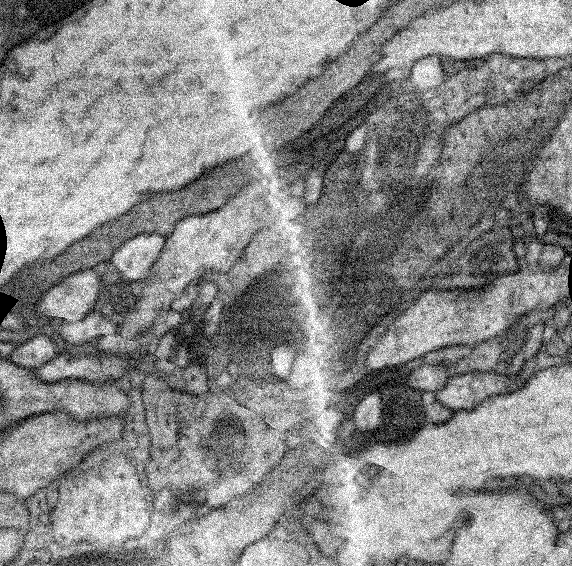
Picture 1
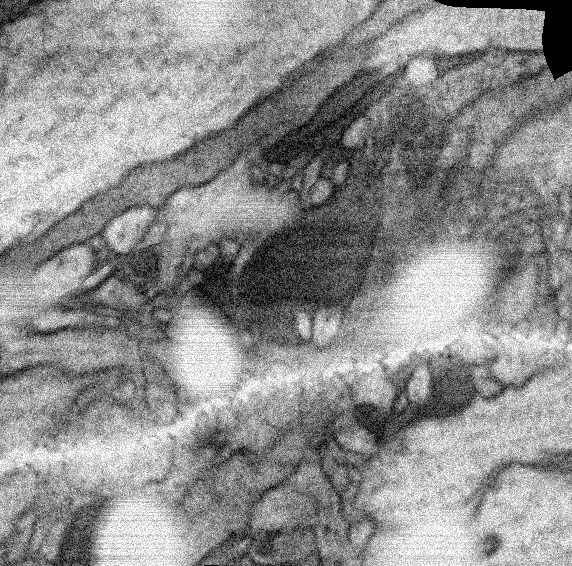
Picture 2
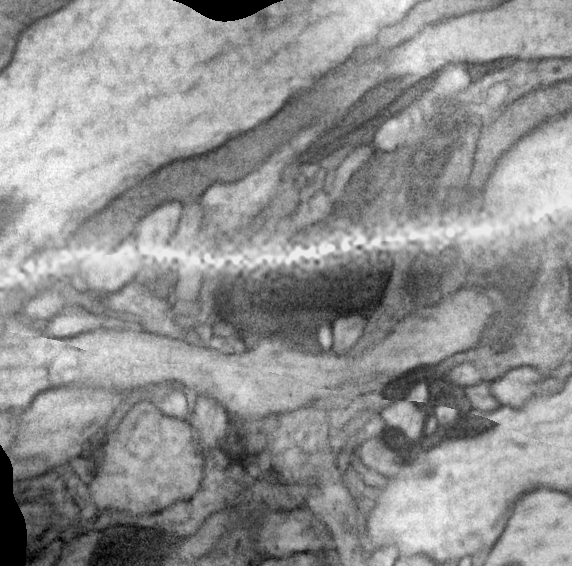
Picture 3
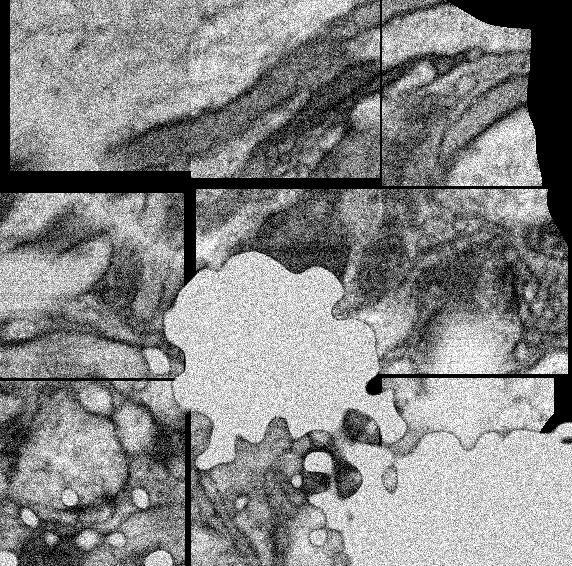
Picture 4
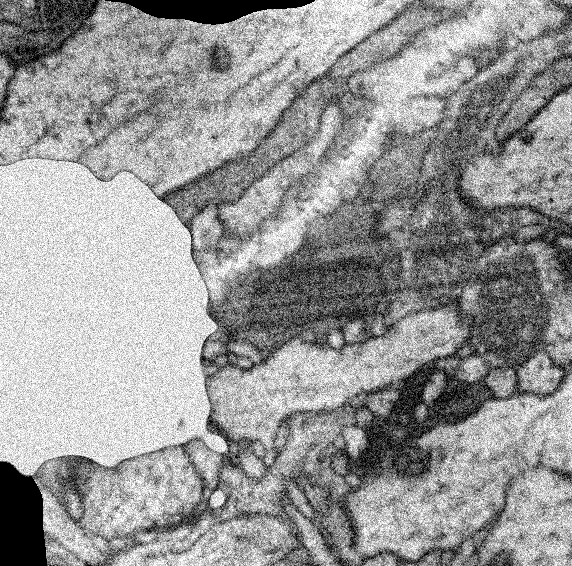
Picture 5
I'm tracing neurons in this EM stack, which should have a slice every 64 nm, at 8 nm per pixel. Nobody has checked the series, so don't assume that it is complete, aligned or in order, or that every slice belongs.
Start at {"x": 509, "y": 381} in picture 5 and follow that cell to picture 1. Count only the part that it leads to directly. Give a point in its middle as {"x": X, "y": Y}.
{"x": 435, "y": 414}

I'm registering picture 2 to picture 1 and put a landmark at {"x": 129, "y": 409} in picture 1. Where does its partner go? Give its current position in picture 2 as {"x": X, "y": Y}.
{"x": 126, "y": 360}

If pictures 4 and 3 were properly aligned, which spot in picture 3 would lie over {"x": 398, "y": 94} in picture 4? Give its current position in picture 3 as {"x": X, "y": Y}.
{"x": 431, "y": 104}

